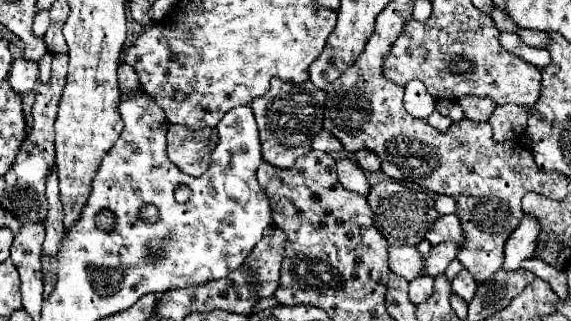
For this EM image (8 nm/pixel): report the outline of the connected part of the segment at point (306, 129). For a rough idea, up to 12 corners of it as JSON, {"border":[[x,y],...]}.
{"border":[[279,79],[251,103],[265,163],[291,169],[321,131],[323,89]]}

